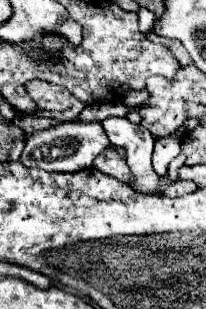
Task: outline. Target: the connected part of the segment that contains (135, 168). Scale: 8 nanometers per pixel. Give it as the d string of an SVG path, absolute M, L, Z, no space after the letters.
M126 118L102 120L104 132L114 146L126 148L126 162L130 166L130 190L136 194L156 194L162 186L162 176L152 166L154 136L140 124L132 124Z

